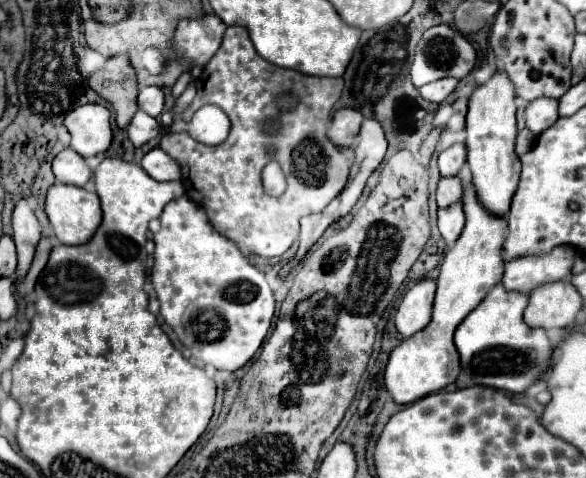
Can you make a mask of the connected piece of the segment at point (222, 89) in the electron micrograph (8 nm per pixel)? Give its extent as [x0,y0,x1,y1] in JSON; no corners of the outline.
[161,25,351,257]

